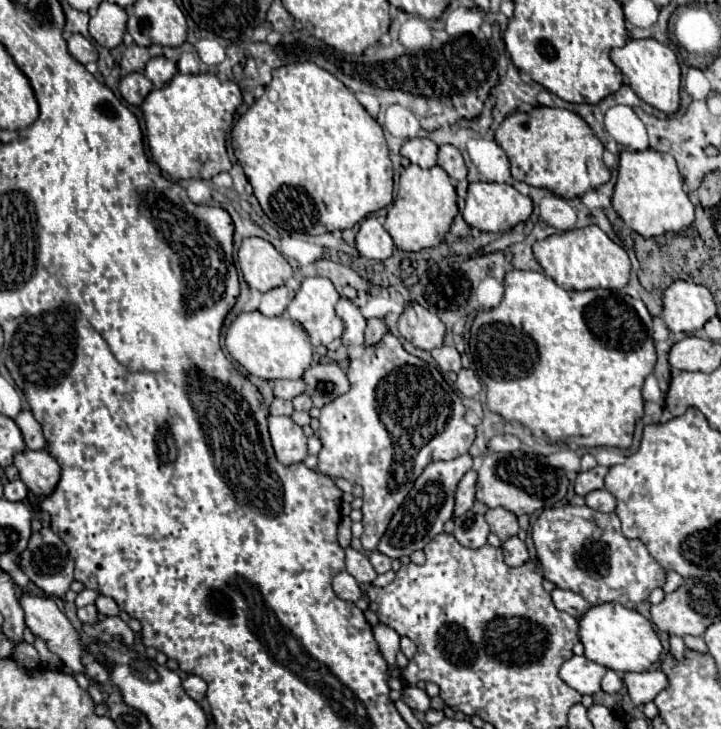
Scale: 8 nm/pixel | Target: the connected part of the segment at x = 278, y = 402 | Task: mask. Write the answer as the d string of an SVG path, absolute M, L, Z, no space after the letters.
M273 399L269 413L271 415L287 415L287 417L291 417L293 415L293 405L291 405L291 401L285 401L285 399Z

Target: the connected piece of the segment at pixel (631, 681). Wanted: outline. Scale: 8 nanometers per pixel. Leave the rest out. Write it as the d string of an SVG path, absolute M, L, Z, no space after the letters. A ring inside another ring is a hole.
M659 669L653 671L643 671L643 673L627 673L623 677L627 689L629 689L629 697L635 705L645 705L649 701L653 701L663 689L667 689L667 677L663 677L663 673L659 673Z

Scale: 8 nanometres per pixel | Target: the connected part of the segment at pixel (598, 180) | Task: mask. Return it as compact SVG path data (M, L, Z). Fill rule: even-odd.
M519 109L511 113L495 131L497 145L511 161L511 175L531 187L551 189L555 195L573 199L607 183L609 169L603 165L603 143L595 137L587 121L567 109Z

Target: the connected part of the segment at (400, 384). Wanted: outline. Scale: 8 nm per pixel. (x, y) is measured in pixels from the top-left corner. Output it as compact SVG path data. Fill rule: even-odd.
M387 333L379 343L365 347L365 353L359 359L351 359L347 377L351 381L351 391L321 409L321 427L317 429L317 437L323 443L319 451L319 471L329 477L345 477L353 485L363 487L361 523L365 531L361 543L363 549L373 551L425 465L435 459L455 459L467 453L475 441L475 427L467 423L467 409L461 403L461 397L441 377L441 373L419 357L407 353L401 341L391 333Z

